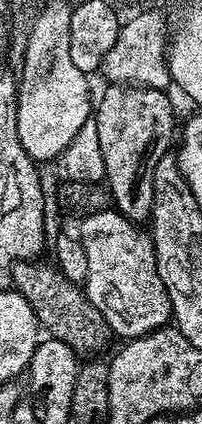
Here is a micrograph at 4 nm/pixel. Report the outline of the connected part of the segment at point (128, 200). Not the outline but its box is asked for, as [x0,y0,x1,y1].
[93,84,177,224]

